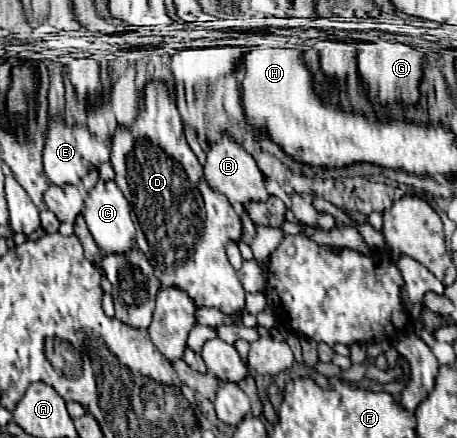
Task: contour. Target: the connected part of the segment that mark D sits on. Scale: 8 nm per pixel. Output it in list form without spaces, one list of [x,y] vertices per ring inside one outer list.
[[[166,82],[146,84],[144,110],[136,116],[132,126],[118,128],[116,134],[112,136],[110,162],[116,172],[114,182],[130,200],[130,206],[144,230],[152,254],[150,264],[156,268],[156,276],[162,282],[162,286],[174,286],[186,290],[198,308],[206,306],[206,308],[220,308],[224,312],[240,312],[244,308],[246,292],[238,280],[236,270],[230,266],[224,248],[228,240],[240,240],[242,224],[228,198],[206,182],[202,174],[202,164],[198,162],[198,158],[194,156],[194,152],[190,150],[184,138],[182,120]]]

